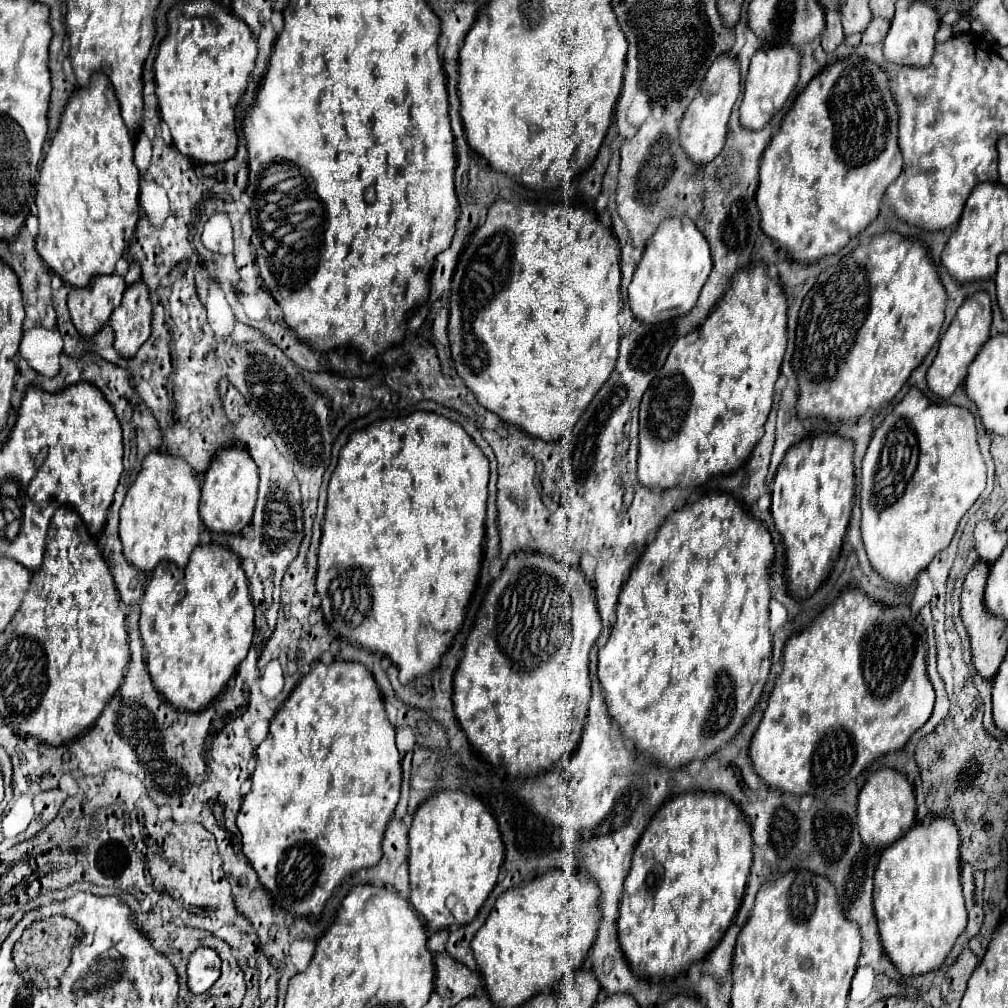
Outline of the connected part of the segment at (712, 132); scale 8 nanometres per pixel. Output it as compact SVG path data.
M721 55L707 71L705 81L701 83L701 89L697 97L691 101L691 105L685 111L685 117L681 121L679 129L679 143L685 151L685 155L693 163L709 163L719 155L719 151L725 145L727 137L727 121L731 117L731 109L741 93L741 75L739 65L729 55Z

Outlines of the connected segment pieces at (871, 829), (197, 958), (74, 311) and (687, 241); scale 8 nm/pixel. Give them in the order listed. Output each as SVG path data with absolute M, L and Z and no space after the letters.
M881 769L869 777L859 793L857 821L863 843L873 849L885 849L897 839L901 839L915 825L915 793L905 775L891 769Z
M209 947L195 949L195 953L191 953L187 963L189 991L195 995L205 993L219 979L219 967L221 967L221 959L217 951Z
M103 275L93 279L87 289L71 289L69 311L81 339L91 339L109 321L113 309L121 303L125 293L125 279L121 275Z
M671 217L659 225L659 231L647 243L643 257L629 285L629 307L643 323L661 323L691 311L711 273L709 245L703 233L687 217Z

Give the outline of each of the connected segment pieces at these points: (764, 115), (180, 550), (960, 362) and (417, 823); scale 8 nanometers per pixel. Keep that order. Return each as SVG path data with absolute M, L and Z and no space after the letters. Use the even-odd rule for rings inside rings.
M773 47L773 49L761 49L753 55L749 65L749 75L745 81L745 93L739 107L739 121L747 129L763 129L769 119L785 105L789 95L793 93L797 81L799 81L799 63L801 55L793 47Z
M165 453L151 455L121 507L119 537L125 559L145 573L153 571L159 561L173 561L179 569L185 569L191 551L199 543L199 495L201 487L183 459Z
M979 291L965 299L965 303L957 309L955 319L947 327L945 335L941 337L937 357L927 371L927 383L935 395L947 399L955 393L955 389L967 377L969 363L975 359L975 355L983 347L983 343L989 339L989 329L991 329L991 299L985 291Z
M441 791L417 809L409 831L409 901L429 931L471 923L497 885L501 863L503 841L499 827L475 795Z

